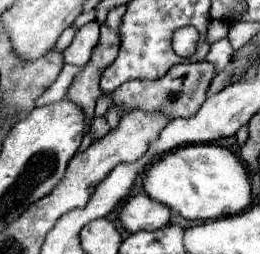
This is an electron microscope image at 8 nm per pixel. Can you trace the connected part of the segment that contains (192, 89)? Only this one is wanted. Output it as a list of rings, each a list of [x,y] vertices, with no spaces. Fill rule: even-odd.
[[[210,62],[176,64],[166,72],[166,76],[158,80],[130,80],[124,82],[120,88],[116,88],[116,92],[112,92],[110,96],[114,98],[114,104],[124,106],[124,112],[132,108],[142,108],[146,112],[164,112],[172,118],[190,118],[204,104],[206,90],[216,74],[218,72]]]

